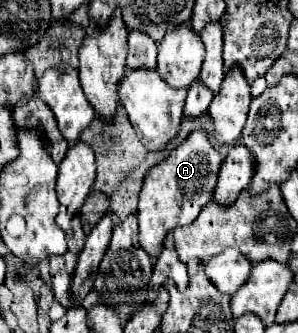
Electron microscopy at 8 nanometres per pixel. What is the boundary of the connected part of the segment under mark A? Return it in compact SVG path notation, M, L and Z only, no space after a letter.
M197 129L163 163L159 163L147 173L139 195L137 211L141 249L145 249L151 257L157 257L157 253L161 253L163 249L169 231L181 225L191 225L197 219L201 209L213 197L221 161L223 157L213 149L207 133L203 129Z

